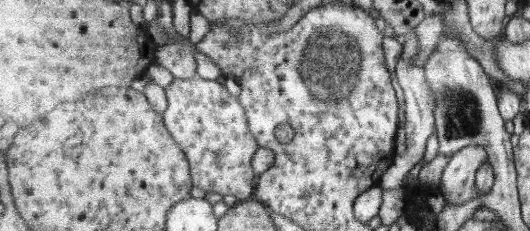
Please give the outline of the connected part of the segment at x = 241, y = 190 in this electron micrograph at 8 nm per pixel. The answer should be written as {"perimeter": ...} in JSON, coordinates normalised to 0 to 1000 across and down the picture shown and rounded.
{"perimeter":[[[366,329],[326,342],[311,377],[317,472],[309,519],[330,610],[349,649],[360,710],[364,805],[417,848],[430,840],[460,870],[479,840],[477,693],[492,623],[474,567],[466,481],[449,420],[438,416],[419,346]]]}

